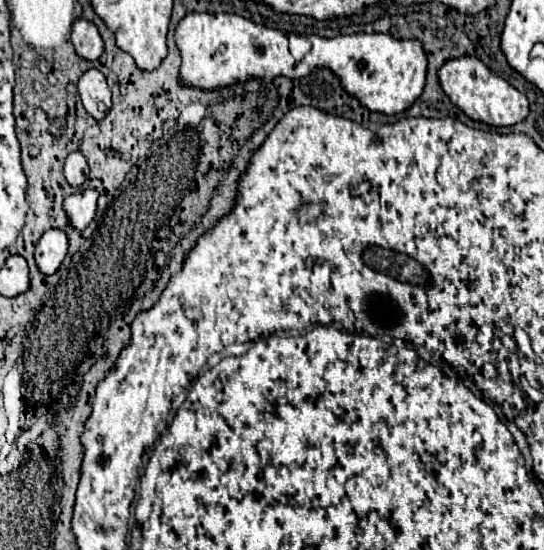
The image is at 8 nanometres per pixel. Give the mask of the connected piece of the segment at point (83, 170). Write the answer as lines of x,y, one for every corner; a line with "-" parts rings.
76,151
76,153
70,153
70,155
66,157
64,177
66,177
66,181
68,181
74,189
78,189
78,187
86,181
86,177
88,177
88,163
86,163
86,159
84,159
82,153

